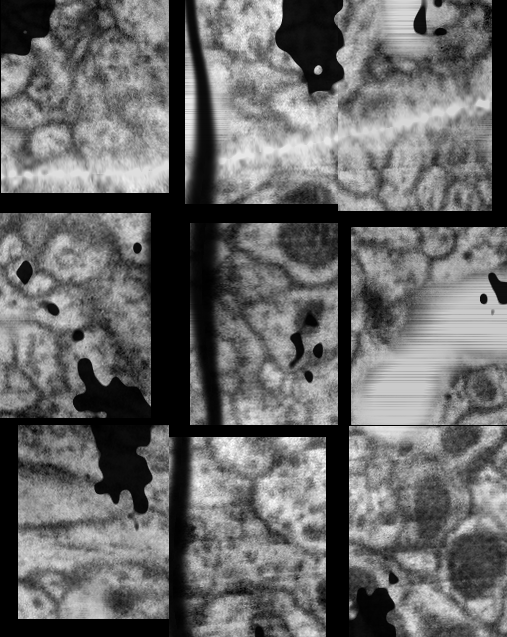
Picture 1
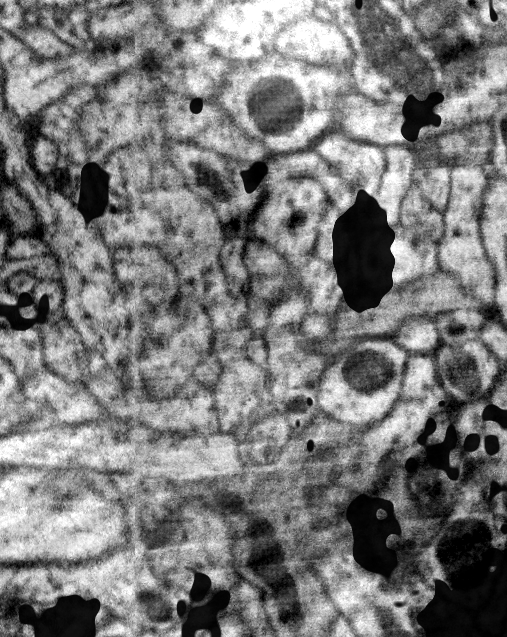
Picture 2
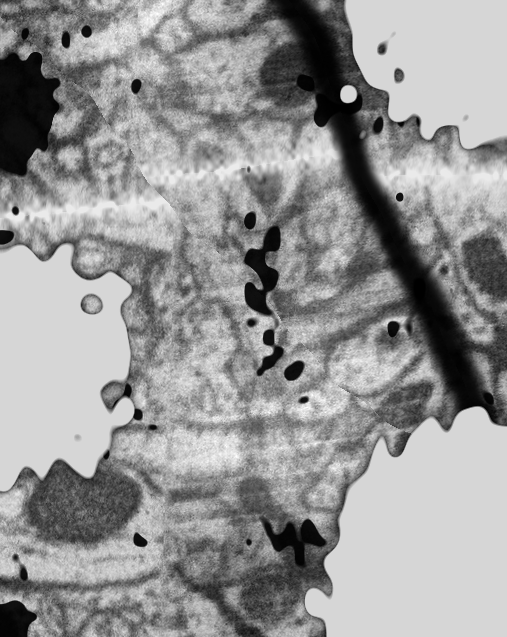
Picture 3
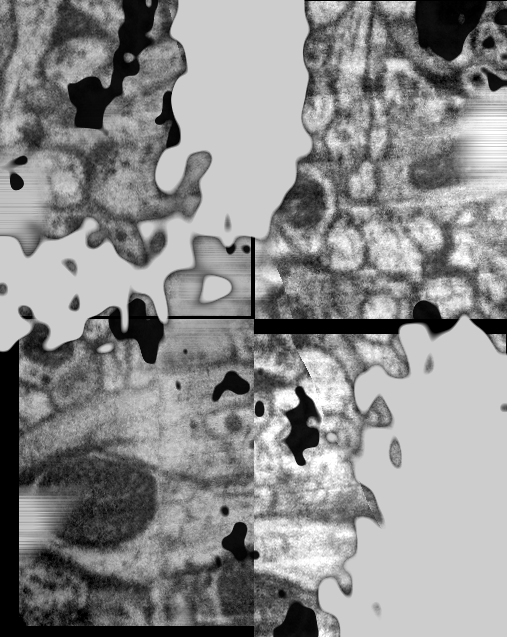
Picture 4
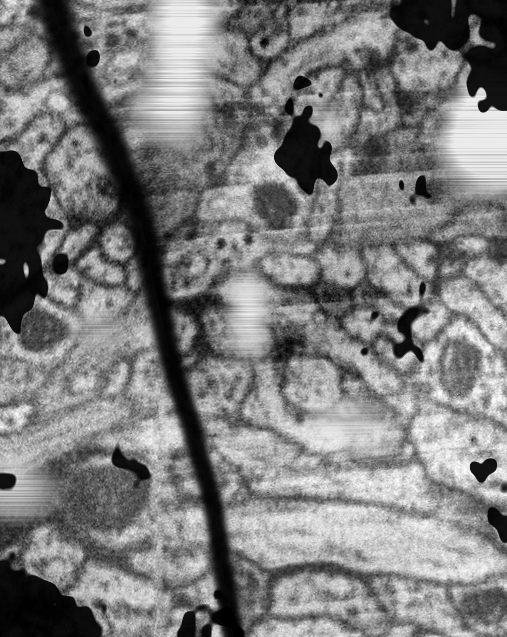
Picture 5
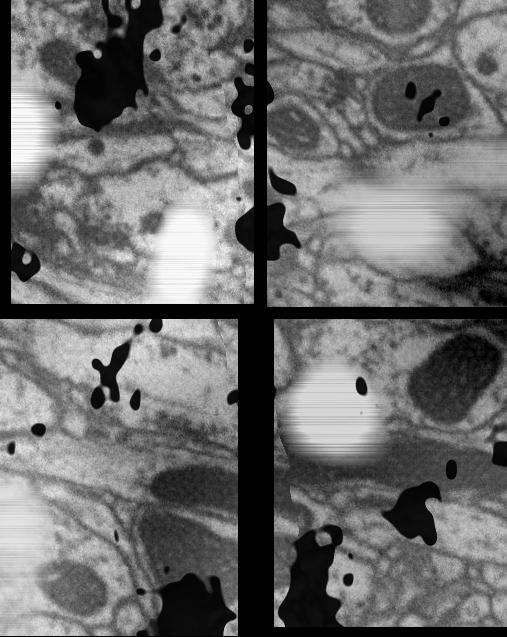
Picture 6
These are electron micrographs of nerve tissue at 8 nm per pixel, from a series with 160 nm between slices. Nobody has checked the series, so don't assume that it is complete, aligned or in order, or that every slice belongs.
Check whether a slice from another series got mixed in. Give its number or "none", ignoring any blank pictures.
6

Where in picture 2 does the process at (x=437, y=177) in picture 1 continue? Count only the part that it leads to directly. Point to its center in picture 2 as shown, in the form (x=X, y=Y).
(x=436, y=180)

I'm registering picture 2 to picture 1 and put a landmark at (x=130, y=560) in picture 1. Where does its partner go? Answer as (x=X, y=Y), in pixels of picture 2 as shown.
(x=72, y=581)

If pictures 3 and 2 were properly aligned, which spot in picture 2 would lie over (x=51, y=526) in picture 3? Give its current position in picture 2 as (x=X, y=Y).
(x=23, y=518)

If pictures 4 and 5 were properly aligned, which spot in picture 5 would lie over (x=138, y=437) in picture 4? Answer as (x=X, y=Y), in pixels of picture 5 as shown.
(x=135, y=429)

